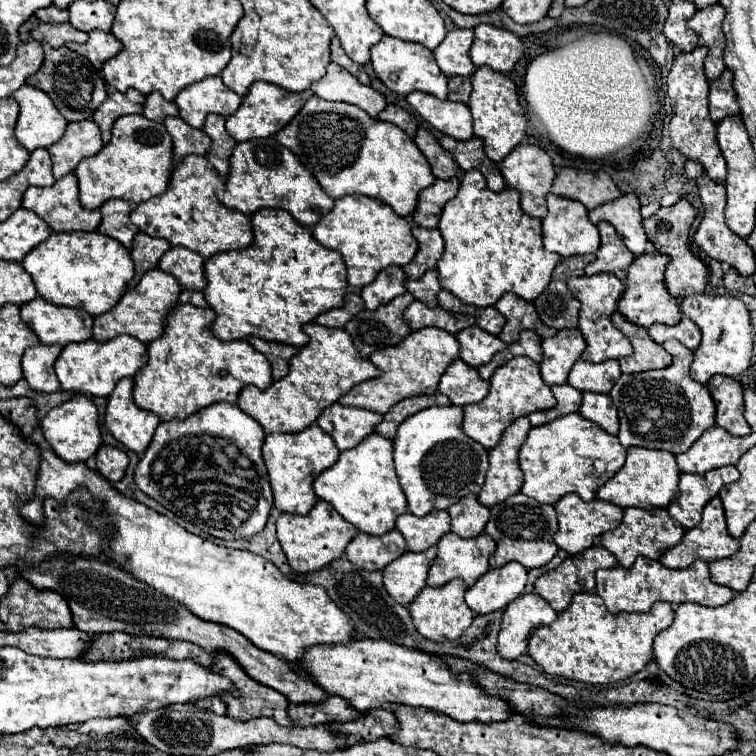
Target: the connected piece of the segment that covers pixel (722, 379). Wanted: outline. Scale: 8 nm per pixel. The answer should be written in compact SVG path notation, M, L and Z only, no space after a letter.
M713 376L705 384L711 392L711 398L717 406L717 426L725 428L729 434L747 436L751 434L751 426L743 418L743 390L741 384L729 376Z

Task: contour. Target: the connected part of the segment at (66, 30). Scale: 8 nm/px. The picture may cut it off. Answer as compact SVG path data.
M39 24L33 32L31 32L31 38L37 40L37 42L43 42L47 40L47 44L51 44L51 48L59 48L63 46L67 40L73 40L73 42L87 42L87 34L85 32L79 32L75 30L71 24Z

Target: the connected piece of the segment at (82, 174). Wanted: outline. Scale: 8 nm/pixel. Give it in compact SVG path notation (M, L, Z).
M141 114L121 116L119 120L115 120L111 136L113 136L111 142L105 144L101 152L97 152L91 158L83 158L75 168L75 176L79 180L79 200L85 210L97 210L103 202L107 202L111 198L121 198L121 200L127 200L133 204L141 204L157 194L163 194L167 188L169 174L173 168L173 142L163 124L147 120Z

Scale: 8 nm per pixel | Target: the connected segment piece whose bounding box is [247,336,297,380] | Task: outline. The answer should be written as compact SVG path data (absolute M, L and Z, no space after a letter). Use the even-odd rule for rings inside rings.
M249 336L247 342L251 342L251 346L257 348L269 360L269 364L273 368L273 380L279 380L279 378L283 378L287 374L289 360L291 360L291 356L297 354L295 346L275 344L275 342L267 342L267 340L255 338L255 336Z

